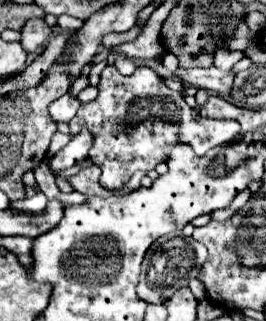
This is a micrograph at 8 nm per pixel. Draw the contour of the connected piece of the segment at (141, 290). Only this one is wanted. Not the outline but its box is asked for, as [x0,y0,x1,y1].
[137,237,207,305]

